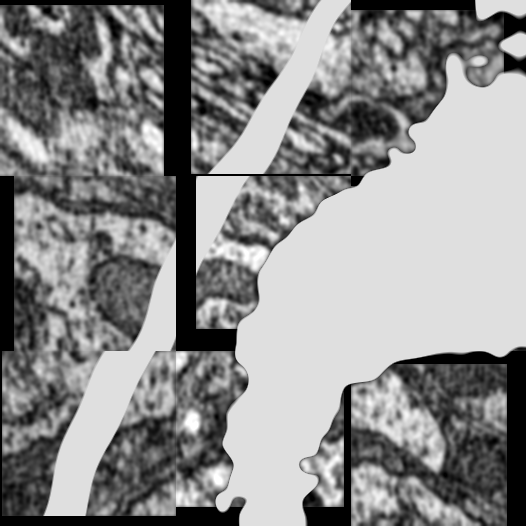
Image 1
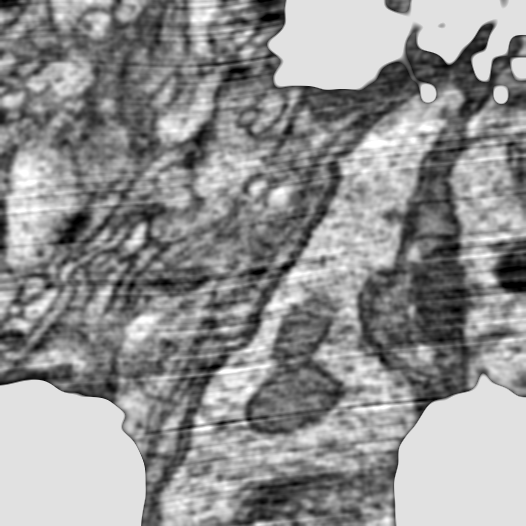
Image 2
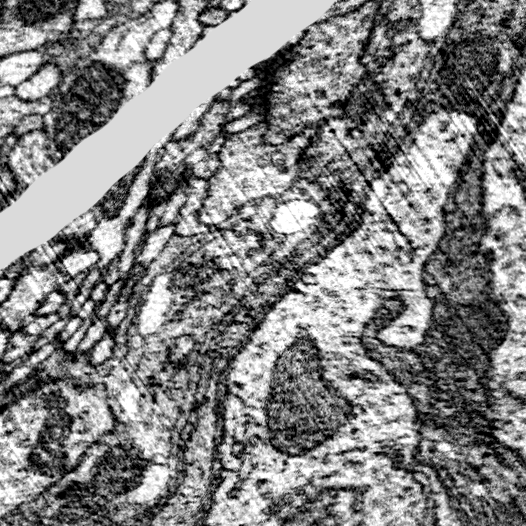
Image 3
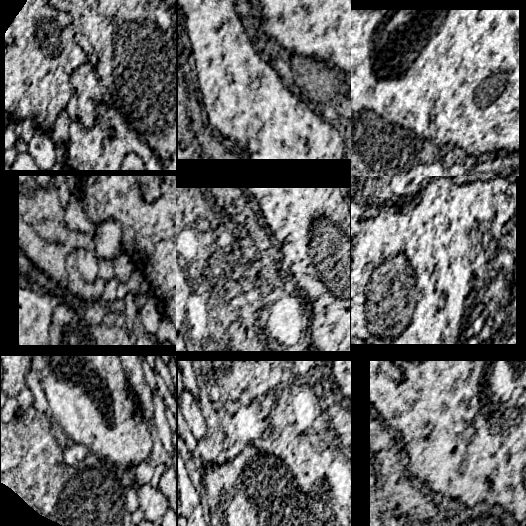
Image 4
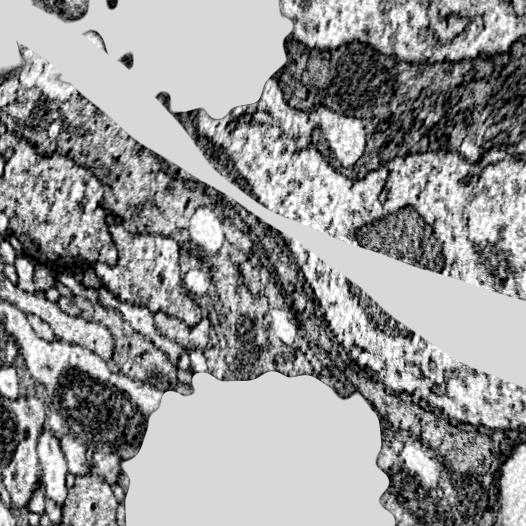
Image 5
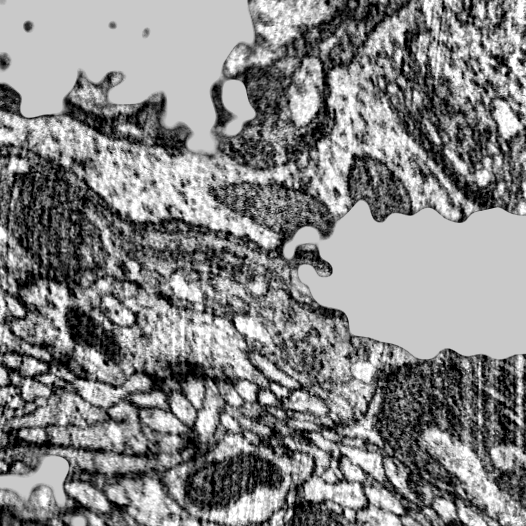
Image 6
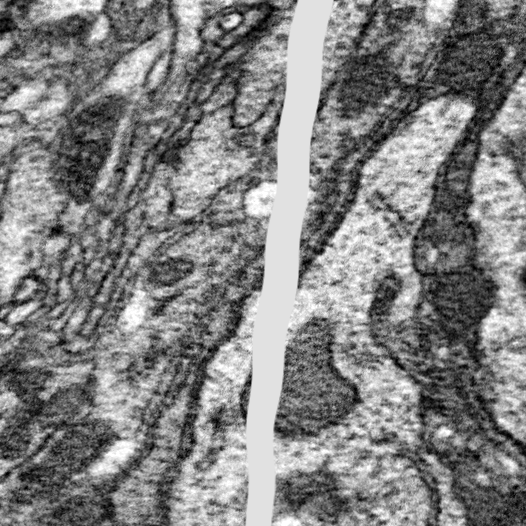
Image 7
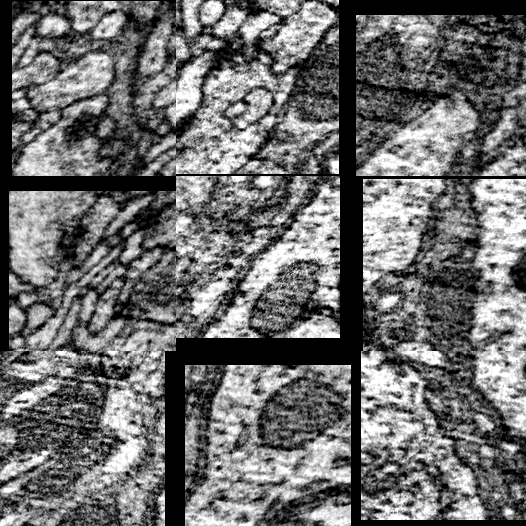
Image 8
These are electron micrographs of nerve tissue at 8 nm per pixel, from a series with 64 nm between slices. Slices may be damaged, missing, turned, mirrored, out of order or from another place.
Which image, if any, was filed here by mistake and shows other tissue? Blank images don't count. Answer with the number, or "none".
none

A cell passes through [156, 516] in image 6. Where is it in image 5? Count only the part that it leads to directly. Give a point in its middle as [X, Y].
[78, 463]

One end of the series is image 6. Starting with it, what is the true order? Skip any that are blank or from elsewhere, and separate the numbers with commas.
6, 4, 8, 2, 1, 7, 3, 5

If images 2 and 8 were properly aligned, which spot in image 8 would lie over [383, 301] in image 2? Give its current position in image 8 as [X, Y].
[389, 301]

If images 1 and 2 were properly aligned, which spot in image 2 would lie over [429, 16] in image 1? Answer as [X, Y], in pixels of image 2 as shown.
[12, 52]

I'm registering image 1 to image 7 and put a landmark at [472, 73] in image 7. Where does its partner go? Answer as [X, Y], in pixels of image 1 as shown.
[465, 467]

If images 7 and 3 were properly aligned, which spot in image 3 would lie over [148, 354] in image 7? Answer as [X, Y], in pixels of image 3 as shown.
[165, 363]

